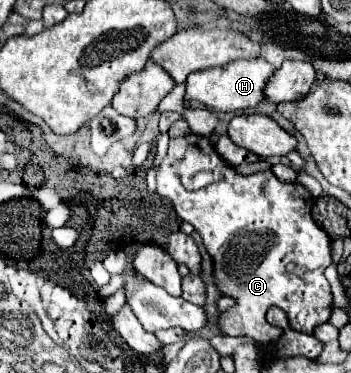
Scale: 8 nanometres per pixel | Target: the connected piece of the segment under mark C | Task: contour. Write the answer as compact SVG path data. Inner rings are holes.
M191 133L170 139L163 164L157 170L157 194L169 198L179 218L193 224L193 228L201 234L207 252L215 260L215 280L221 280L217 282L217 288L237 302L237 306L219 316L223 334L251 336L261 348L263 356L267 346L281 336L281 330L271 326L265 318L269 306L279 306L285 310L289 326L305 334L313 334L315 326L329 320L333 308L332 294L323 270L331 264L331 238L313 222L313 196L303 184L281 182L271 170L243 176L219 156L209 138Z

